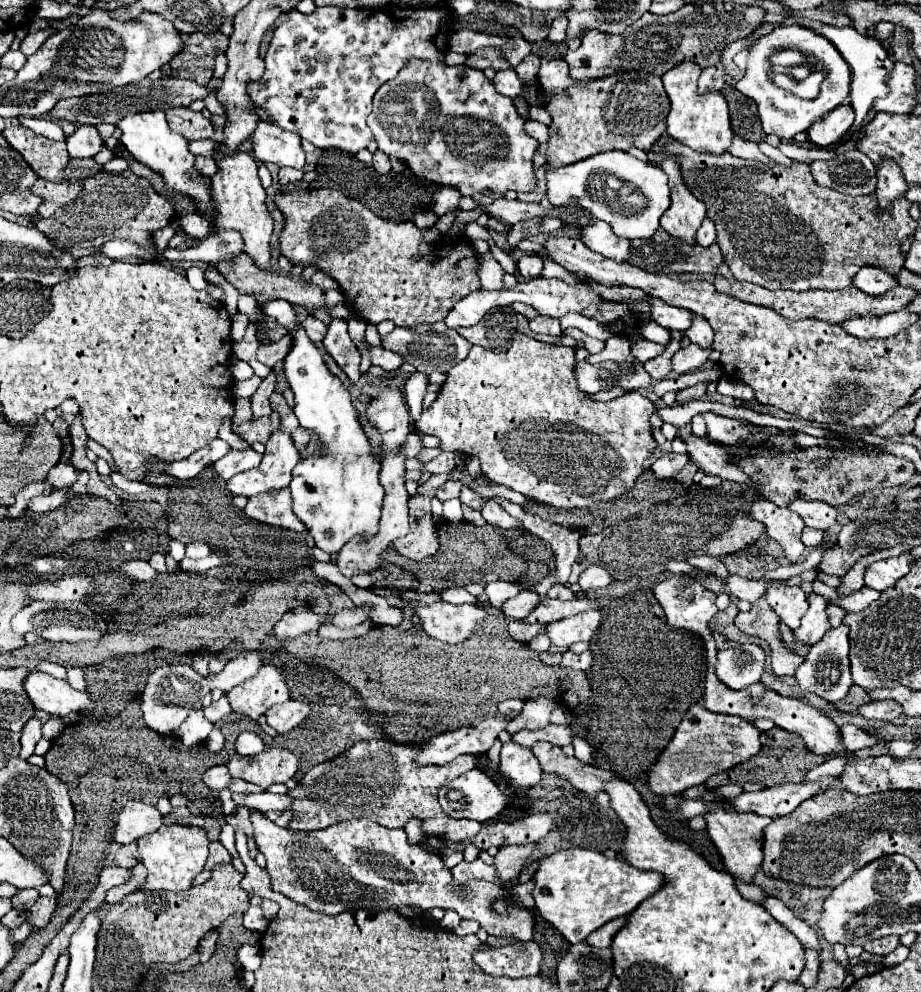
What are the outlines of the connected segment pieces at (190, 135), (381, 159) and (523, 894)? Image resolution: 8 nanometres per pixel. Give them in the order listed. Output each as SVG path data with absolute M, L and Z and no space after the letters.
M184 106L166 110L166 120L170 122L170 128L176 132L182 132L188 140L200 140L200 138L212 138L214 136L214 124L202 116L202 112L192 112Z
M380 150L374 154L374 168L378 174L388 174L392 172L392 164L390 164L390 158L386 154L382 154Z
M530 880L526 884L516 884L514 886L514 900L524 908L534 908L532 890L534 890L534 880Z

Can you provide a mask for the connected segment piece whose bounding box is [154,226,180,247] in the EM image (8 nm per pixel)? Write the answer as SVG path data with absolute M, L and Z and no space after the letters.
M166 226L154 234L154 239L157 244L157 247L166 247L168 244L168 241L176 232L180 231L180 229L174 229L170 226Z

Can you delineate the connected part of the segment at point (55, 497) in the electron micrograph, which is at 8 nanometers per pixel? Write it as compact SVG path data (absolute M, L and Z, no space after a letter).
M54 488L48 496L38 496L34 498L30 504L28 504L28 510L30 512L36 512L36 514L42 514L42 512L50 512L50 510L56 510L68 496L68 490L70 488Z

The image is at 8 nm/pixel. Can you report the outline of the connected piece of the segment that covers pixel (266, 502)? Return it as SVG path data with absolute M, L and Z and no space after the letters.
M288 488L252 496L244 512L248 518L258 520L262 524L274 524L274 526L288 528L298 533L307 532L306 526L302 526L302 522L292 510L292 496Z

